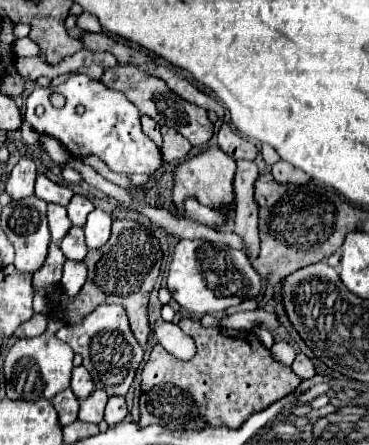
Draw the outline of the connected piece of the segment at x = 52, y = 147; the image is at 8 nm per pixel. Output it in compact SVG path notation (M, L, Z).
M41 134L39 140L48 155L58 165L63 165L70 159L70 152L63 145L61 145L58 140L55 140L54 138L45 134Z

